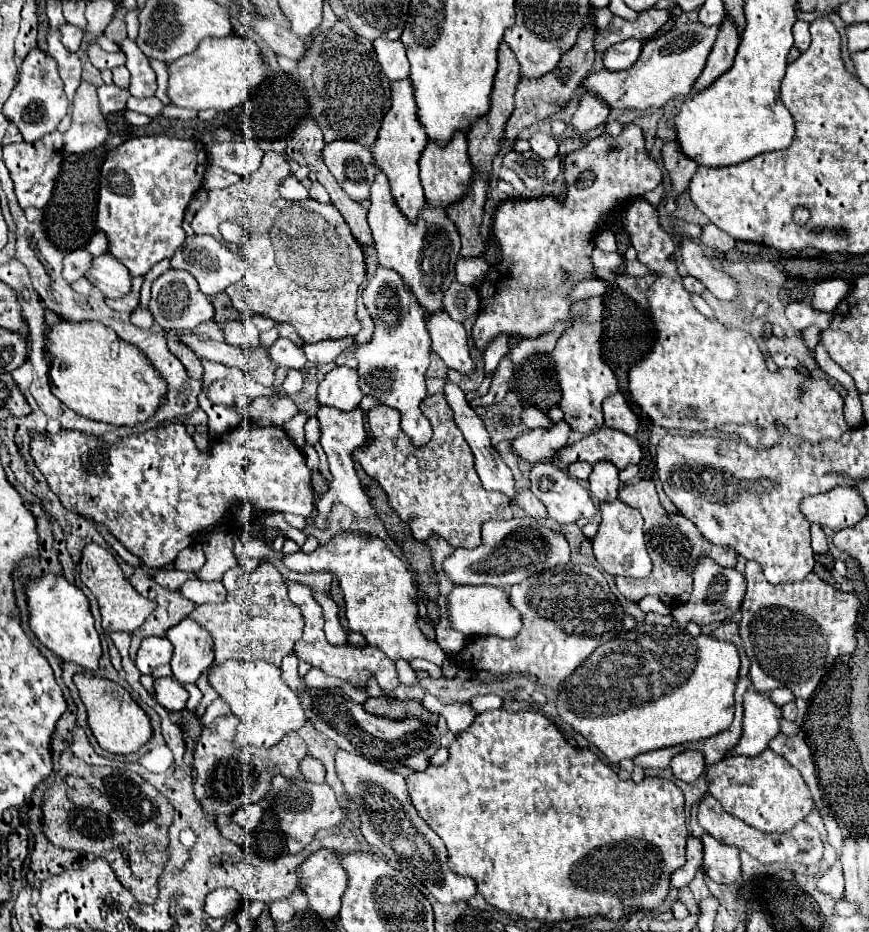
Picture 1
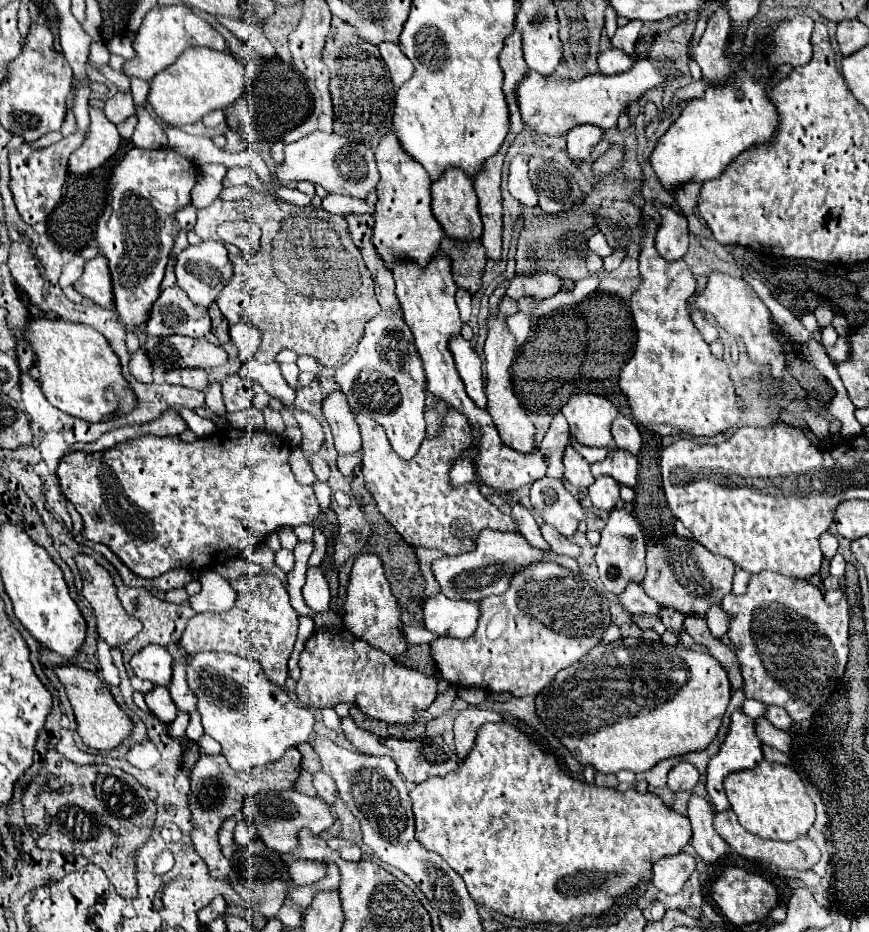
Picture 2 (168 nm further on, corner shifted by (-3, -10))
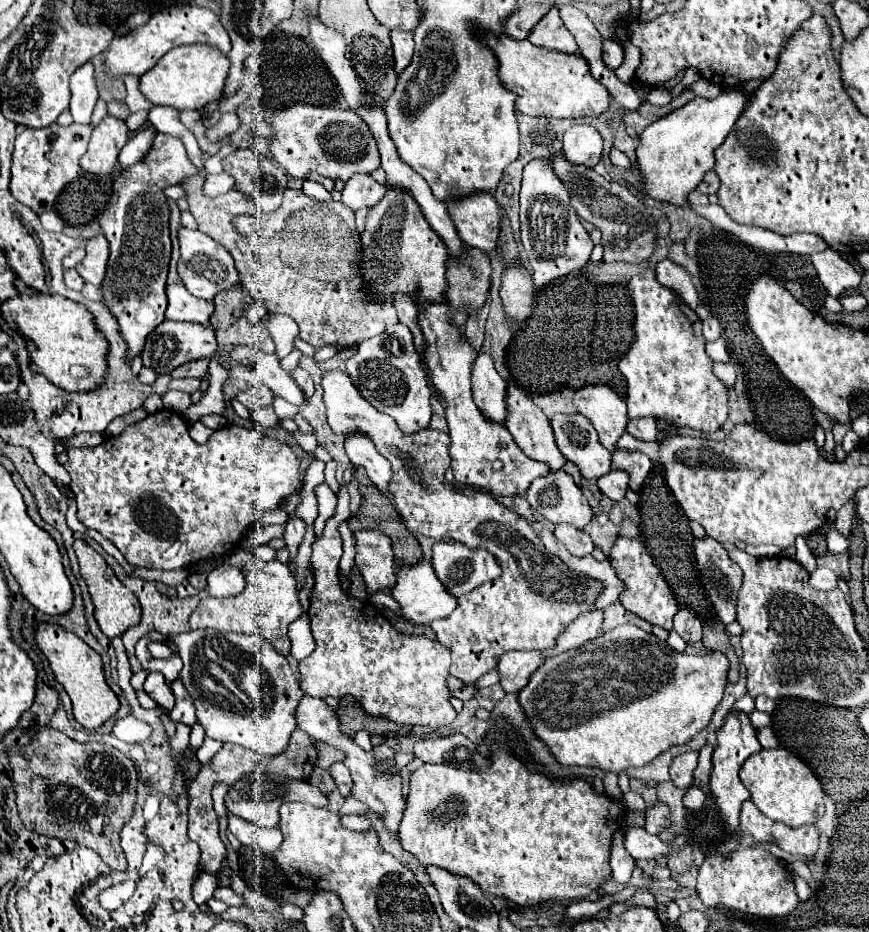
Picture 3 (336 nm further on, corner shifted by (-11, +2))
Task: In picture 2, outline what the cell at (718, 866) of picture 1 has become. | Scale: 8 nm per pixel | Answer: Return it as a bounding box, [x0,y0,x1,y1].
[687,794,729,864]

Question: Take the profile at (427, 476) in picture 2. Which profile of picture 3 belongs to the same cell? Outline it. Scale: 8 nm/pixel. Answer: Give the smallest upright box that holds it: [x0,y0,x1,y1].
[321,372,599,700]

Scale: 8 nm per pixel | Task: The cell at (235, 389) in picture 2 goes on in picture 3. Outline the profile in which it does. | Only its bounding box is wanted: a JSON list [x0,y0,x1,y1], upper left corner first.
[235,384,273,410]

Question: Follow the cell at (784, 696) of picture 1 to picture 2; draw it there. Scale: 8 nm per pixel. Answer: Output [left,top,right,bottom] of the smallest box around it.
[741,700,765,718]

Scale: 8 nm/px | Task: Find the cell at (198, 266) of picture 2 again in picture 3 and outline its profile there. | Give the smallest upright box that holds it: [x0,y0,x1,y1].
[179,228,237,300]

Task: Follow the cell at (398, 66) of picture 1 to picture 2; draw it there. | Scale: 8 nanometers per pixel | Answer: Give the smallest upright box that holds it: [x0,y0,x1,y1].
[379,42,413,88]

